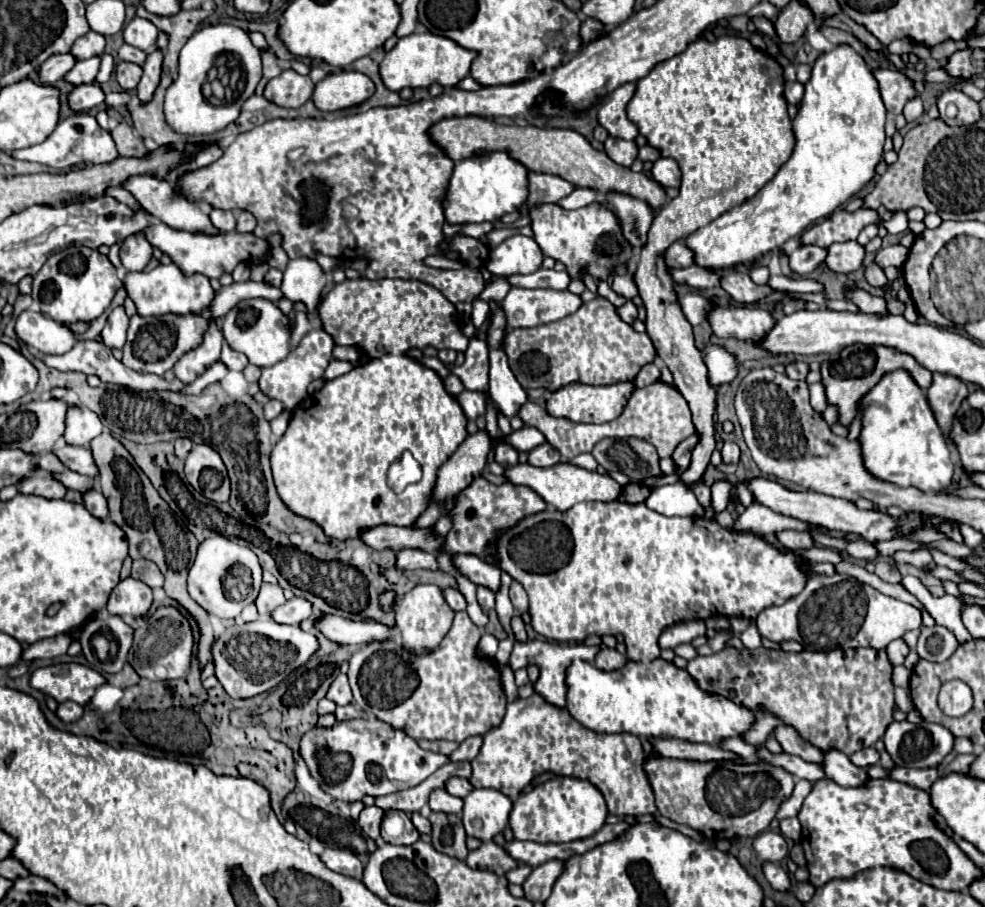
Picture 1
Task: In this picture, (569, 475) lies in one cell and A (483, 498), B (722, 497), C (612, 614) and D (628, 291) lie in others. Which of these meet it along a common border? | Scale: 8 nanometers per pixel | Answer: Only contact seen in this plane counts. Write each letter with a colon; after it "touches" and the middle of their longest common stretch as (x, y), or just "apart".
A: touches (532, 489)
B: apart
C: touches (580, 502)
D: apart

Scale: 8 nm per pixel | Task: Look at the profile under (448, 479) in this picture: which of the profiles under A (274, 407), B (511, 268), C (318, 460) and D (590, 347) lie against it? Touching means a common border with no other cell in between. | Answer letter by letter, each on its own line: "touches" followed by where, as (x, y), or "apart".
A: apart
B: apart
C: touches (441, 466)
D: apart

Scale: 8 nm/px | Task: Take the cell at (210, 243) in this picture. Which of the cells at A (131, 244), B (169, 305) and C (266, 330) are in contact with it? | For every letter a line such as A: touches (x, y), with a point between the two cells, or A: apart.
A: touches (148, 240)
B: touches (192, 274)
C: apart

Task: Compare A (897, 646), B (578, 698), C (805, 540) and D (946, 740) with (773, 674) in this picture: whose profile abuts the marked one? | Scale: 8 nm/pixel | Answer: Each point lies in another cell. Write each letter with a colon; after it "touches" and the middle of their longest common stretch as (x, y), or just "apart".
A: touches (888, 658)
B: touches (716, 693)
C: apart
D: touches (886, 728)

